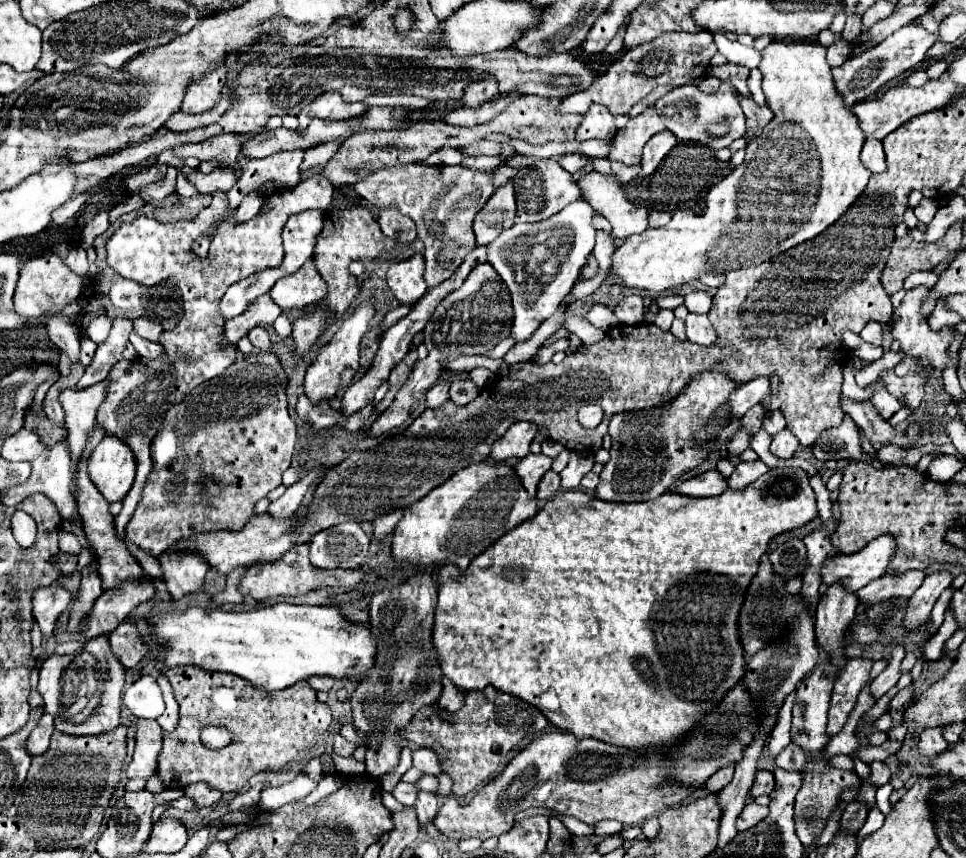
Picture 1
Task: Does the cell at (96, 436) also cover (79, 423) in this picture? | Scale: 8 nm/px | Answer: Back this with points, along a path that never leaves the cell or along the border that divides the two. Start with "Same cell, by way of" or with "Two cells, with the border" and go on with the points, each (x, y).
Two cells, with the border (75, 472), (79, 460), (83, 457), (83, 450), (86, 448), (88, 435), (97, 424)

